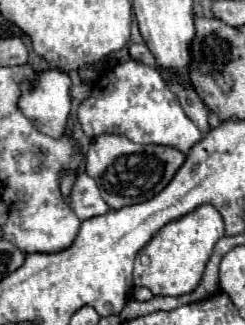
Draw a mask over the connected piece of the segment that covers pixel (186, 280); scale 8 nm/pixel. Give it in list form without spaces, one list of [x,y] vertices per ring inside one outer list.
[[[204,203],[194,211],[166,223],[136,255],[134,263],[134,285],[148,287],[154,295],[184,295],[190,293],[208,263],[212,247],[224,235],[224,219],[210,205]]]

